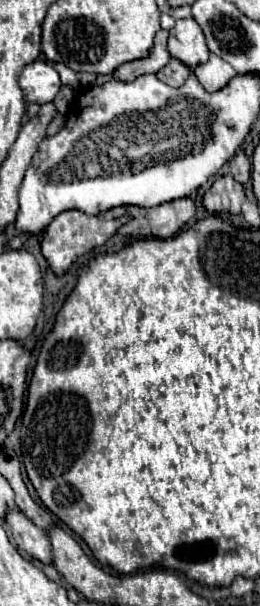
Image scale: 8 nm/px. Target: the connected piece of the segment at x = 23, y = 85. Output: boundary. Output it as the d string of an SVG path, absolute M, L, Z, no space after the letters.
M42 59L32 61L30 65L26 65L18 83L20 83L20 89L26 97L26 101L28 103L38 103L38 105L44 105L44 103L52 101L62 87L56 69L50 67Z

